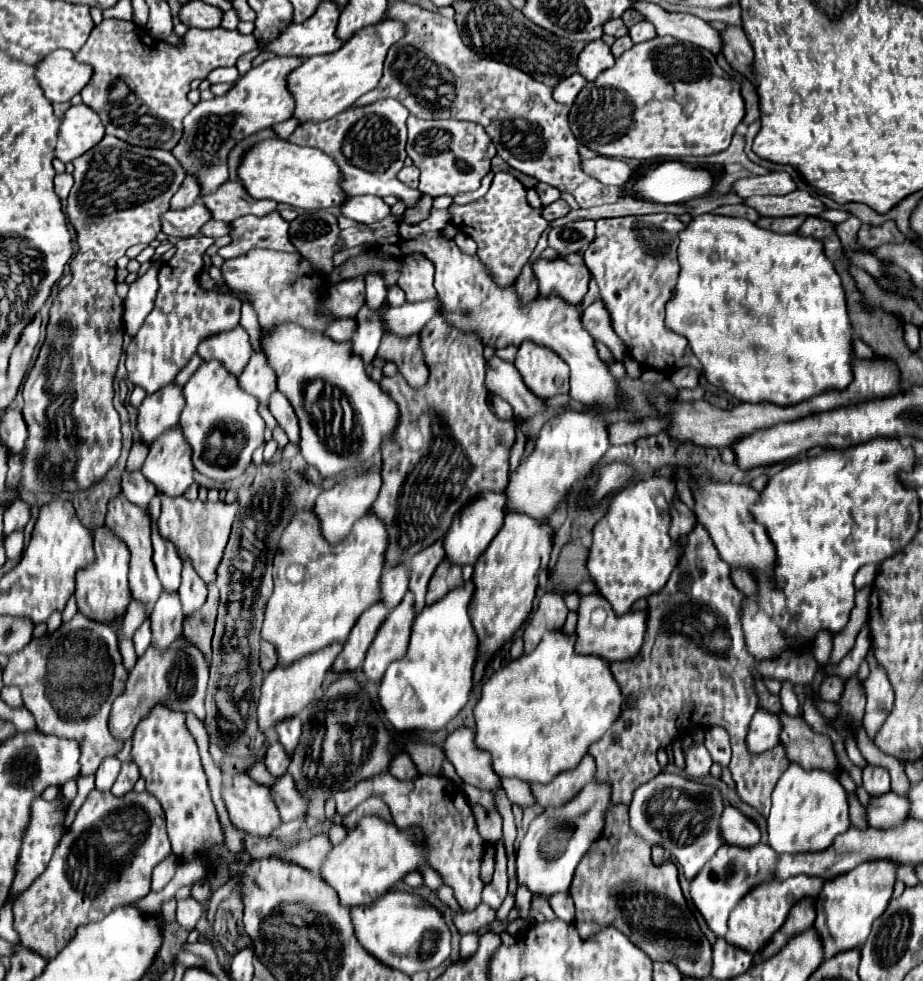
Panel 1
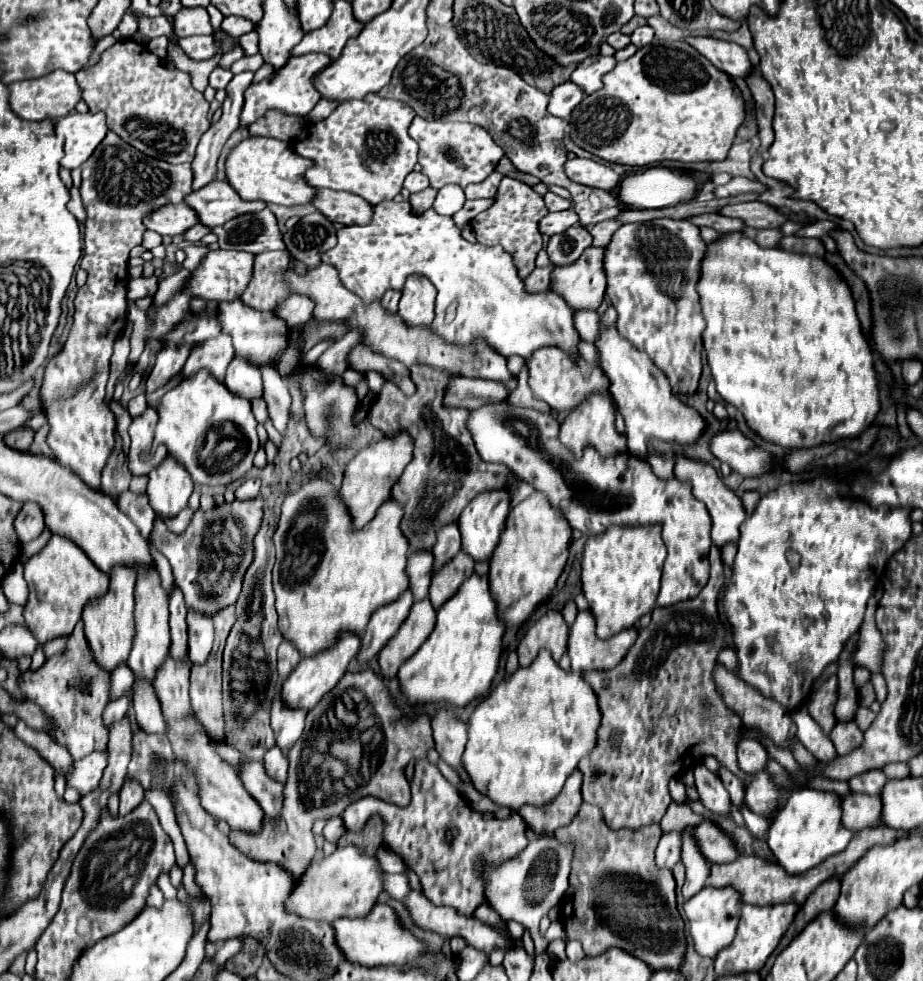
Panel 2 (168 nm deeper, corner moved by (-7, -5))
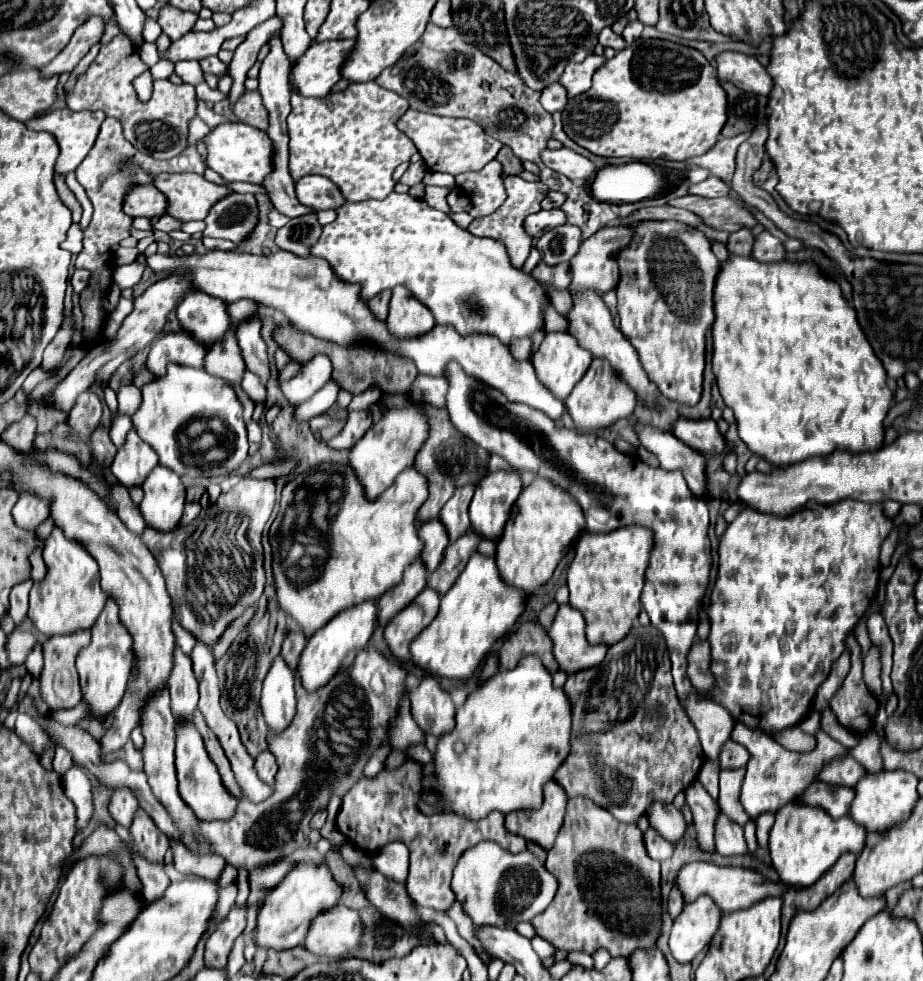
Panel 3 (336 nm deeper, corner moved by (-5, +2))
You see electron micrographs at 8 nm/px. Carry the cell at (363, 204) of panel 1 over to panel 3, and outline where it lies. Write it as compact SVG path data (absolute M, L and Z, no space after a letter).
M306 175L296 181L296 197L304 205L312 205L316 211L320 209L338 209L340 203L344 203L344 197L336 191L336 185L332 185L322 175Z

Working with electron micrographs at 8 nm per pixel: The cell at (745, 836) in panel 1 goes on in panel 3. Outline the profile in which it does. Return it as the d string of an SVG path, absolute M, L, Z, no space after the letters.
M652 803L646 809L646 817L650 821L650 827L658 831L662 837L666 837L670 843L676 843L686 833L684 815L672 803Z

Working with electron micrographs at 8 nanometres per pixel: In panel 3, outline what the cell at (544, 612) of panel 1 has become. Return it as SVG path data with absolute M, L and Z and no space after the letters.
M522 623L500 647L498 665L500 669L512 669L526 655L538 655L550 673L558 671L552 657L552 641L538 623Z

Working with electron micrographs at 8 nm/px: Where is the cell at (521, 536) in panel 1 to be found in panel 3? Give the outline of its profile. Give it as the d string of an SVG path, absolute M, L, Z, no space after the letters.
M536 477L514 503L512 515L498 541L496 565L500 577L508 585L532 593L536 587L544 585L552 577L566 549L580 537L584 527L584 513L576 499L564 489L552 485L548 479Z

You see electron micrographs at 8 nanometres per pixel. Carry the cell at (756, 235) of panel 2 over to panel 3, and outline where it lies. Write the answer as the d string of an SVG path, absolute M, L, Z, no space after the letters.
M740 229L740 231L736 231L736 233L730 235L730 239L728 239L728 251L734 253L734 255L748 257L752 253L752 243L754 243L752 231L750 229Z

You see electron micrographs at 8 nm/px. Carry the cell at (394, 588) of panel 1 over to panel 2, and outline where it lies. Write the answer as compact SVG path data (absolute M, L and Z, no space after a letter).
M414 552L408 558L406 574L410 580L410 592L416 600L422 600L428 594L428 586L432 580L432 556L430 552Z

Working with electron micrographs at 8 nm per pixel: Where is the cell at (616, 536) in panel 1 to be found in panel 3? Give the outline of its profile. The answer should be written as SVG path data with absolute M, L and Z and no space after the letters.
M630 525L612 533L584 533L576 541L576 555L568 567L568 605L578 609L586 619L586 639L596 645L614 645L628 635L638 613L640 593L644 587L644 569L652 551L652 531Z

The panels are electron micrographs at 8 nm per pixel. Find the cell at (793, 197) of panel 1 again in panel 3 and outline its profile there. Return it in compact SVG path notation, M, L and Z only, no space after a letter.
M686 195L678 199L670 199L668 205L680 207L686 211L692 211L702 219L704 225L720 231L734 233L742 227L754 227L756 219L742 207L742 203L730 199L730 197L716 197L716 199L704 199L696 195Z

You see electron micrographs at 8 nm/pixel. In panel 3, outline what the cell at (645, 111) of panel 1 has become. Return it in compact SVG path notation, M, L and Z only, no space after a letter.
M638 39L616 57L606 61L592 77L592 87L568 101L562 111L564 133L600 157L628 157L628 159L666 159L686 161L706 153L716 141L726 121L726 93L716 79L716 67L696 49L660 41Z

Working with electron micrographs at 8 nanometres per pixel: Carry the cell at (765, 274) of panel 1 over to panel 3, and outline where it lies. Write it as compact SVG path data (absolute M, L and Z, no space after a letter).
M732 257L722 263L722 269L716 279L714 289L714 309L716 309L716 321L712 325L712 369L716 375L716 383L720 387L720 395L736 415L738 421L738 435L740 439L750 447L752 453L760 455L762 459L770 461L772 465L792 465L800 463L808 457L822 457L830 455L834 451L878 451L884 445L884 417L888 415L888 409L892 407L892 391L886 383L886 371L880 363L880 359L872 353L872 347L868 345L858 321L856 311L848 305L848 301L842 297L842 291L838 283L826 279L814 263L758 263L752 261L752 257Z

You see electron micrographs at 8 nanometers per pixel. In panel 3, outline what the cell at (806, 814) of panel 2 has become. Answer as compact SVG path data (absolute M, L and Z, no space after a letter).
M784 805L776 813L776 823L770 831L770 857L780 881L792 887L810 887L816 883L836 859L850 851L860 853L866 841L866 829L856 825L850 817L832 819L820 809L800 809L800 805Z

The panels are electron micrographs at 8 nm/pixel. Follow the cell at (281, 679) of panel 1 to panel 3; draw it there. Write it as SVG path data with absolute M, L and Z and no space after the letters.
M364 601L360 605L354 605L352 609L344 609L340 611L328 625L324 625L324 629L318 629L306 643L302 655L300 655L300 663L298 663L298 673L302 679L304 689L308 691L316 691L322 685L326 685L338 669L350 665L356 657L356 653L368 645L376 625L378 625L378 617L376 617L378 609L374 601Z

